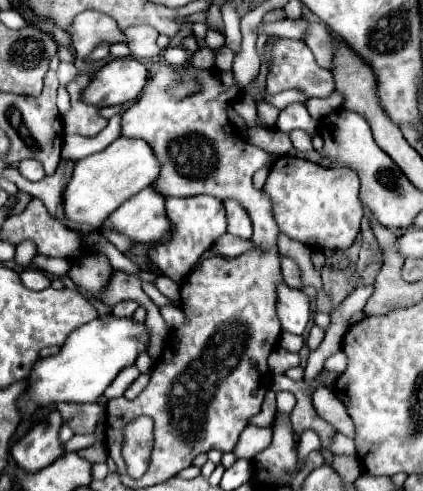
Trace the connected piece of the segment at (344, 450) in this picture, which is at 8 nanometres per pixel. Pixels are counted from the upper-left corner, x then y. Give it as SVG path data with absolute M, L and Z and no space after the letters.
M335 434L333 436L333 442L329 444L329 450L333 454L351 454L351 456L355 456L355 444L353 444L353 440L343 436L343 434Z

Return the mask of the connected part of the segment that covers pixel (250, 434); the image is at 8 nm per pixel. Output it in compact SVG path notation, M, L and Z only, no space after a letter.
M247 426L241 436L239 442L233 450L233 454L237 458L245 458L245 460L253 460L255 454L259 454L261 450L265 450L271 444L271 428L259 428L259 426Z

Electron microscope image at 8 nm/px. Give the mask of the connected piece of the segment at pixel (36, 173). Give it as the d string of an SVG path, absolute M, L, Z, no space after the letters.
M31 158L19 164L19 172L21 172L23 178L27 178L27 180L31 180L31 182L39 182L41 178L45 178L45 170L43 170L41 162L31 160Z

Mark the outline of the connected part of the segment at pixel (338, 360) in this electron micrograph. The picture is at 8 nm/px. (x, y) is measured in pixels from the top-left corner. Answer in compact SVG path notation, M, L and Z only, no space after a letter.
M337 352L325 360L325 370L331 370L331 372L343 372L345 366L347 366L347 358L343 352Z

